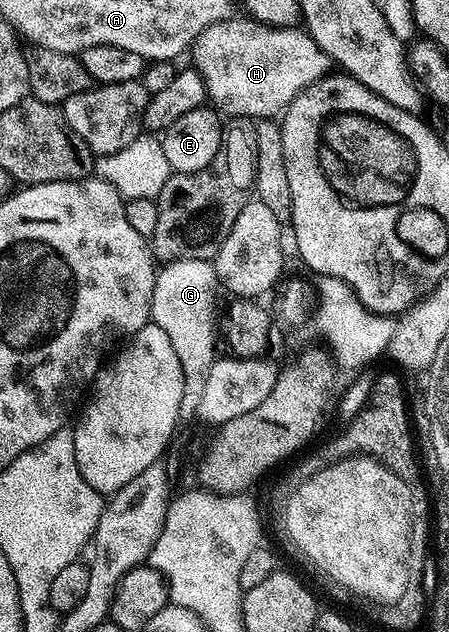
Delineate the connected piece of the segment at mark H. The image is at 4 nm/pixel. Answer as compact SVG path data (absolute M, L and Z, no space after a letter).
M231 16L226 22L215 23L205 28L193 45L193 53L195 52L193 66L207 84L210 101L219 102L218 109L224 115L252 120L271 120L282 115L287 105L302 90L328 77L332 73L333 63L330 56L312 40L306 29L294 26L282 28L264 26L262 22L256 22L250 16L242 17Z

